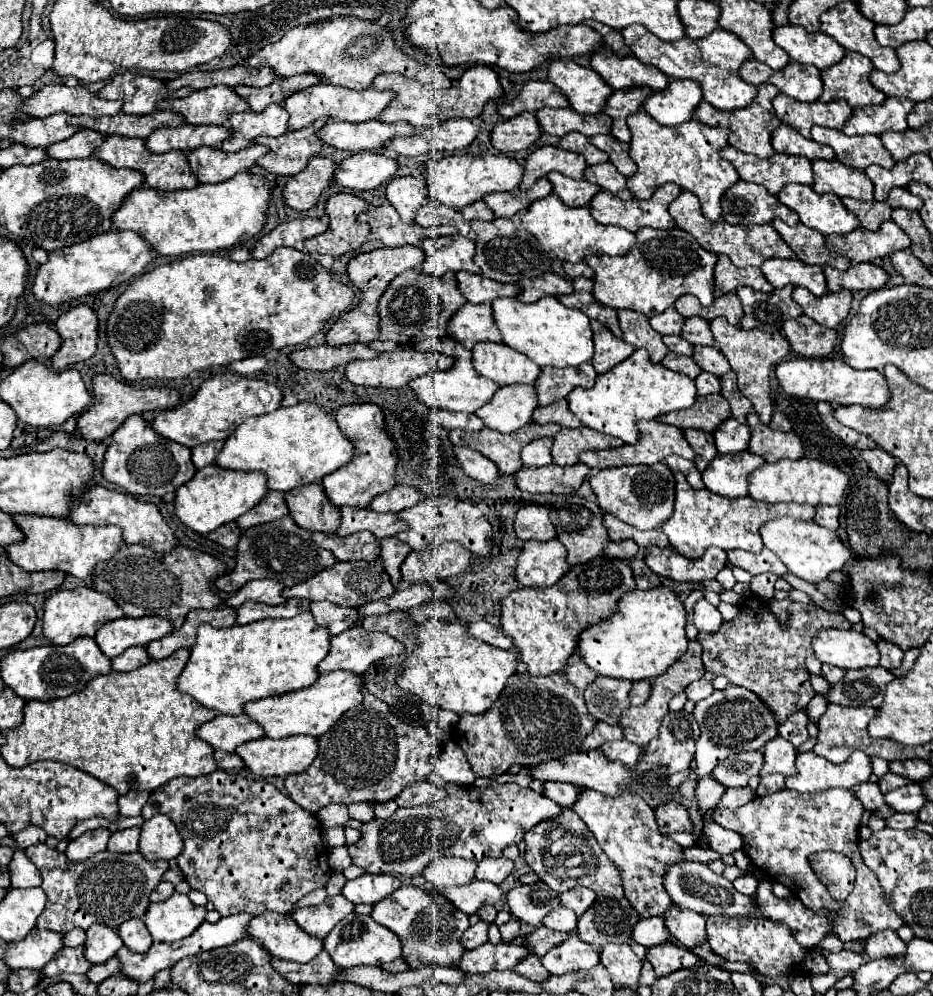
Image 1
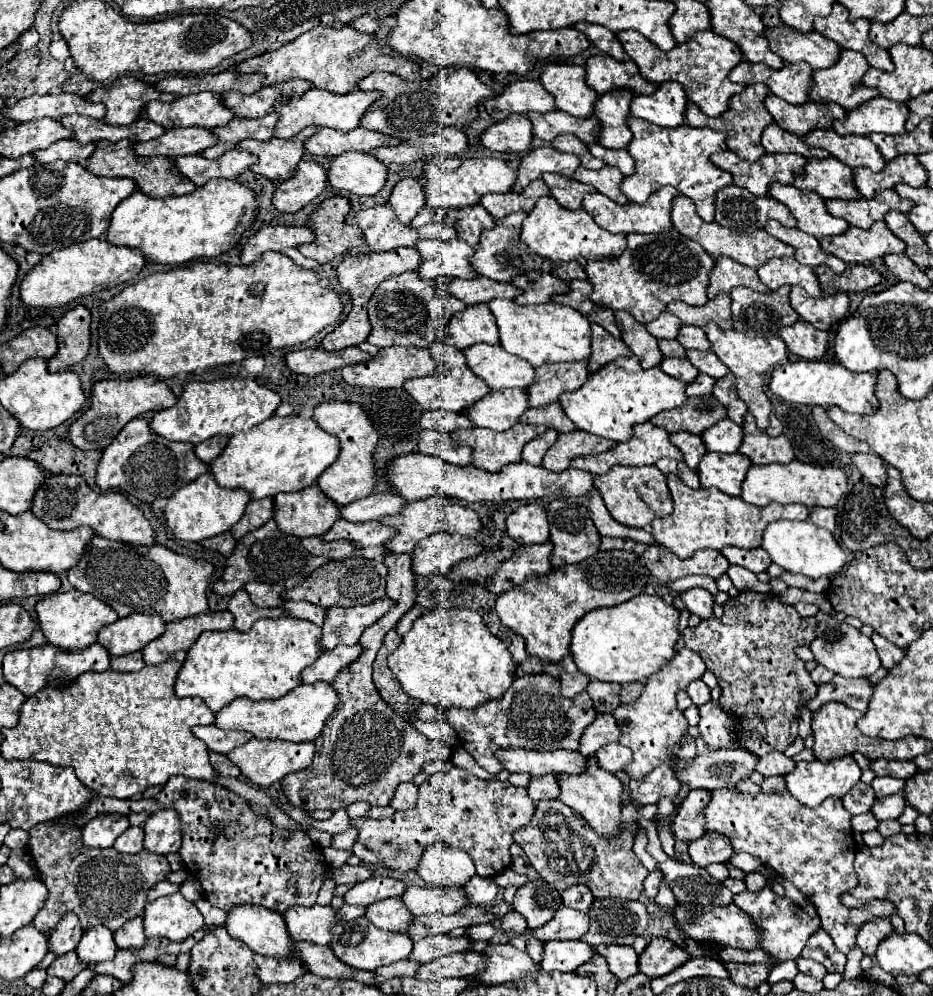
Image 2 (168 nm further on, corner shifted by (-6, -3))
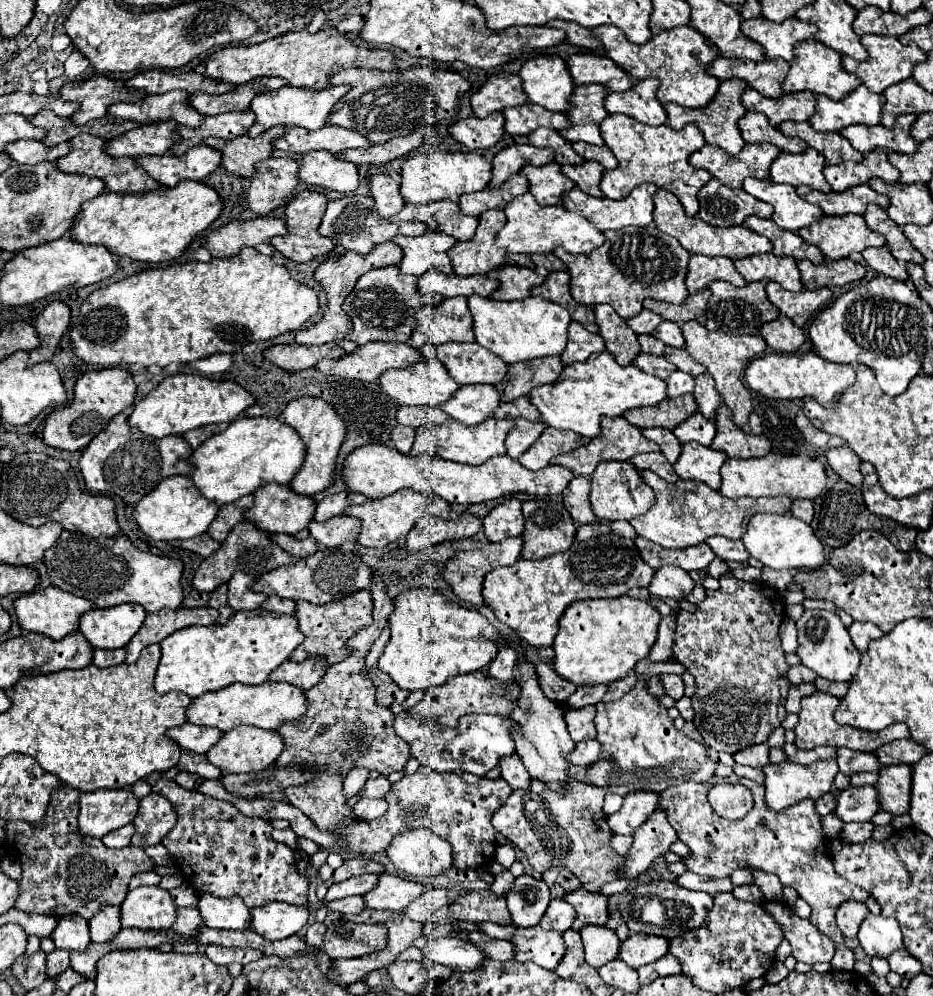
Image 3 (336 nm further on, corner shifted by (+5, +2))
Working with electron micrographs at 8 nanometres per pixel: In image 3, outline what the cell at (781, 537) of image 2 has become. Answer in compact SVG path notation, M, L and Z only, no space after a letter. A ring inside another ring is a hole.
M757 513L751 517L747 525L747 533L741 539L751 553L751 557L759 559L765 567L771 569L817 569L825 563L825 553L821 541L815 537L811 525L793 517L791 513L773 515L773 513Z

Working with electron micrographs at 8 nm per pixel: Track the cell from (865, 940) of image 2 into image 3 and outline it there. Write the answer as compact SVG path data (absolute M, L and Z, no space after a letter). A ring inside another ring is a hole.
M849 901L849 903L843 903L841 909L837 911L837 925L845 937L855 939L859 927L867 915L869 915L869 909L865 903Z

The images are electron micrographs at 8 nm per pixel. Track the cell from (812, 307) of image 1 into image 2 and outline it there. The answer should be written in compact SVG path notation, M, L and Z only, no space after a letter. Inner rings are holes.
M794 286L790 292L790 306L802 320L808 320L820 330L830 330L834 324L848 316L850 298L844 292L812 298L800 286Z

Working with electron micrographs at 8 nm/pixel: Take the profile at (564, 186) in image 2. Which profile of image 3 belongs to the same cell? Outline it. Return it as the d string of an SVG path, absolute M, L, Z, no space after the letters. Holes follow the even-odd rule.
M557 163L543 167L525 165L525 169L521 169L521 175L529 179L529 191L539 205L559 205L561 195L575 187L575 183L561 173L561 167Z

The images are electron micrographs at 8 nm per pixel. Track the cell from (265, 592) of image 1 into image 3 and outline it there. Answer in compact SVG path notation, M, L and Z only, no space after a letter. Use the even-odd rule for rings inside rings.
M237 571L231 579L229 579L229 593L227 593L227 601L235 611L245 611L245 609L257 609L263 605L263 601L267 599L263 593L255 593L251 587L255 583L253 575L241 573Z

